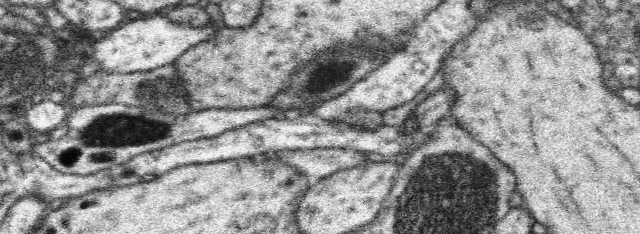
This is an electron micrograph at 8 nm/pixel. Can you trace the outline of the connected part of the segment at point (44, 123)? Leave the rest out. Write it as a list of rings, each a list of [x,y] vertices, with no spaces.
[[[48,97],[43,98],[39,103],[25,111],[27,127],[33,134],[51,131],[60,125],[65,124],[68,117],[65,108],[61,103],[51,101]]]

